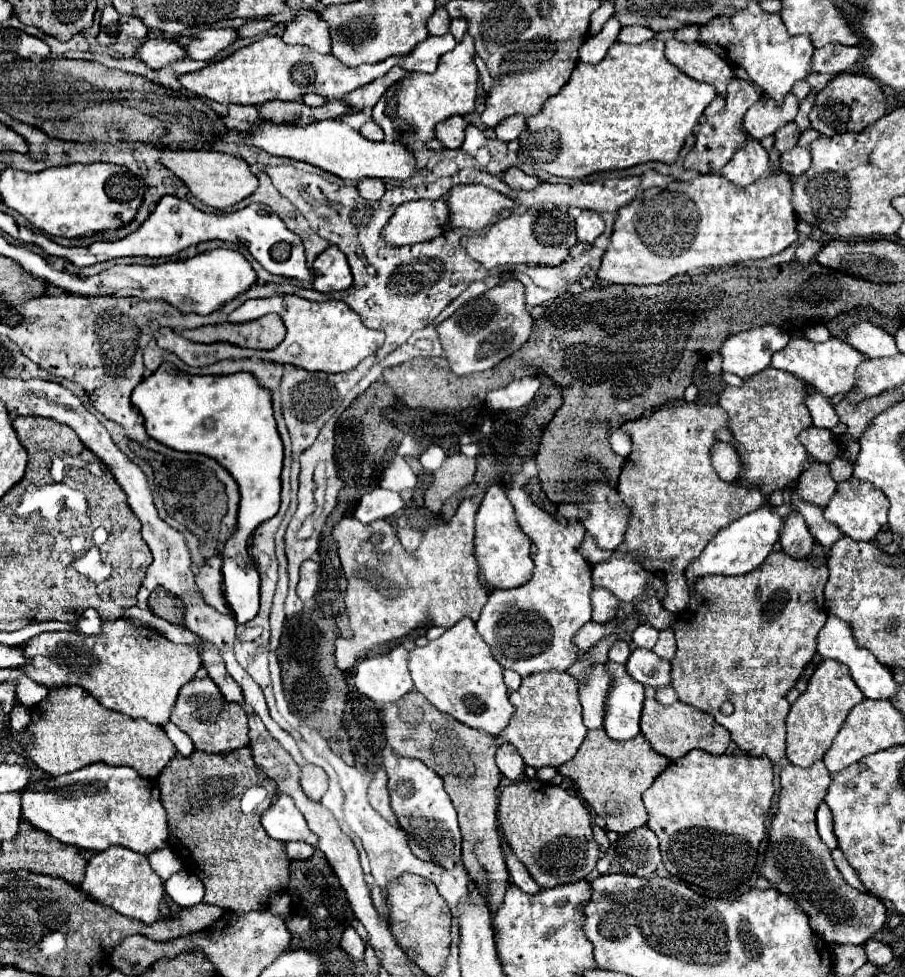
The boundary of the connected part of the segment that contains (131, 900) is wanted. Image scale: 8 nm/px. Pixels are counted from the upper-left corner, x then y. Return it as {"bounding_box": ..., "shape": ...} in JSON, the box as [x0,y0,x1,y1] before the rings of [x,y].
{"bounding_box":[81,847,165,925],"shape":[[[109,847],[91,857],[81,889],[95,901],[113,907],[117,913],[139,919],[145,925],[153,925],[159,917],[165,917],[161,903],[165,903],[165,881],[151,869],[149,861],[141,853],[133,853],[127,847]]]}

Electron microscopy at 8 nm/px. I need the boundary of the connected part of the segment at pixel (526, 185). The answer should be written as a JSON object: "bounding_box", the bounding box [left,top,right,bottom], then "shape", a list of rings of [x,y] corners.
{"bounding_box":[503,167,541,191],"shape":[[[511,167],[509,171],[503,173],[503,181],[505,181],[511,189],[525,189],[525,191],[535,189],[535,187],[541,183],[541,179],[531,177],[531,175],[525,175],[521,169],[515,169],[515,167]]]}

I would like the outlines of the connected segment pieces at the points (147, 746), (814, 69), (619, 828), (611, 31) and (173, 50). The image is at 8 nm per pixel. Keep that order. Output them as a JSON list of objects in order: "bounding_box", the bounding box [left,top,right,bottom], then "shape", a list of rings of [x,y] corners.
[{"bounding_box":[21,685,177,779],"shape":[[[77,685],[51,689],[49,695],[31,709],[27,733],[31,735],[31,743],[21,745],[21,749],[49,775],[65,775],[91,763],[107,763],[135,767],[141,777],[155,779],[169,759],[177,755],[173,741],[161,727],[109,711]]]},{"bounding_box":[811,45,861,73],"shape":[[[825,45],[815,49],[811,57],[811,73],[843,73],[853,67],[861,57],[861,47],[843,47],[843,45]]]},{"bounding_box":[557,729,669,833],"shape":[[[603,729],[587,731],[577,755],[563,763],[557,771],[577,783],[583,799],[591,805],[593,813],[599,815],[607,831],[627,833],[635,827],[647,823],[647,811],[643,807],[641,795],[653,785],[653,781],[669,767],[669,759],[651,749],[643,735],[627,741],[613,741]]]},{"bounding_box":[579,17,621,65],"shape":[[[611,17],[611,19],[603,25],[603,29],[601,29],[599,35],[589,37],[589,39],[581,45],[581,49],[579,49],[579,61],[583,61],[583,63],[593,63],[593,65],[599,63],[599,61],[607,55],[607,49],[617,41],[619,29],[621,29],[619,21],[615,21],[615,17]]]},{"bounding_box":[135,39,185,69],"shape":[[[145,39],[135,55],[139,61],[143,61],[151,69],[161,69],[163,65],[169,65],[173,61],[179,61],[185,57],[185,49],[169,39]]]}]

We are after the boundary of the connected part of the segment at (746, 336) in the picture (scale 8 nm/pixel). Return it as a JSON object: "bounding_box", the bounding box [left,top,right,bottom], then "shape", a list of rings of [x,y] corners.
{"bounding_box":[719,325,789,379],"shape":[[[771,325],[753,327],[749,331],[731,335],[719,349],[723,357],[723,371],[749,379],[753,373],[769,367],[773,353],[781,351],[789,339],[789,333]]]}

